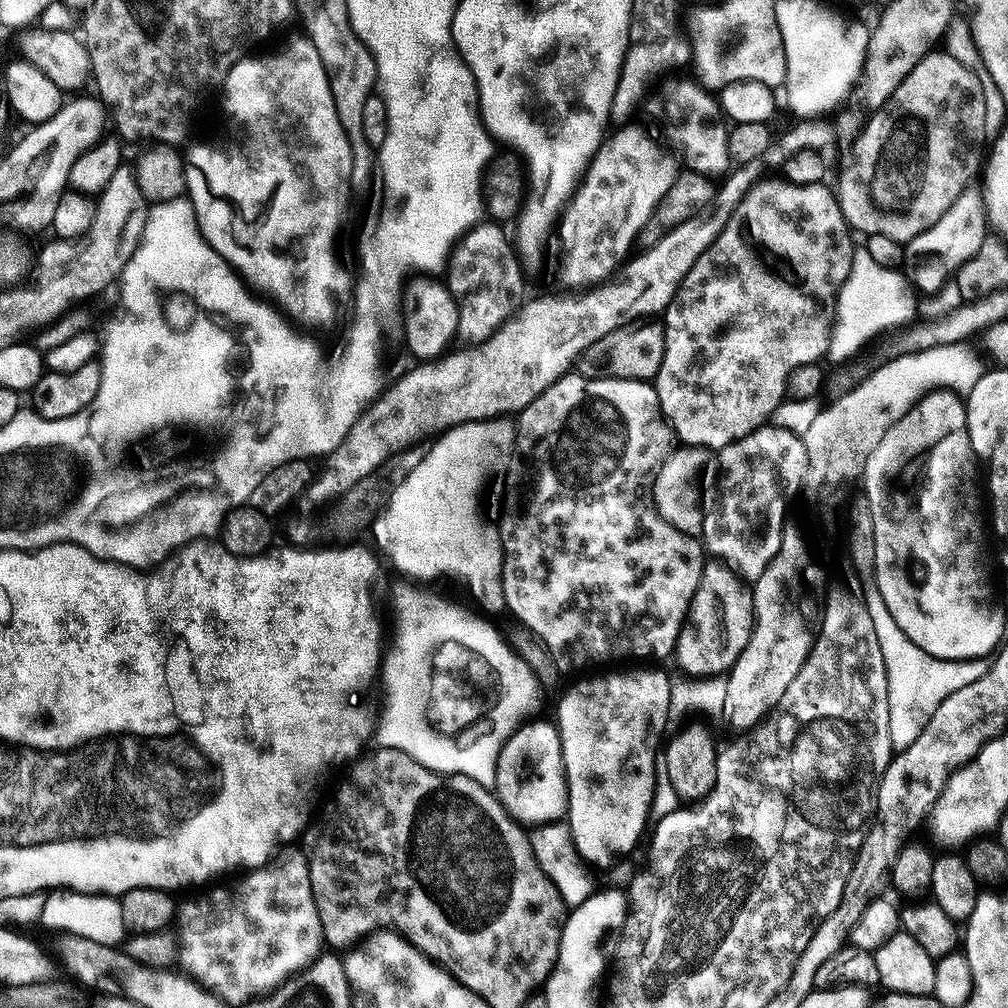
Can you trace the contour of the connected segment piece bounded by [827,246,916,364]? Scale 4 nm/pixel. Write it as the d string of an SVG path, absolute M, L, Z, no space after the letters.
M863 246L852 253L850 274L836 296L836 322L832 325L832 338L827 359L836 364L844 364L851 356L856 356L875 336L900 328L912 320L916 312L913 289L906 281L903 271L878 266L874 258Z

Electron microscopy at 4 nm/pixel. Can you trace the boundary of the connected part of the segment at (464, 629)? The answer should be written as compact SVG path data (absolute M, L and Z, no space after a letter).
M404 584L396 592L396 604L400 607L400 629L396 632L396 646L392 653L387 653L386 663L383 665L383 675L388 675L388 713L384 716L384 721L378 724L379 747L393 748L396 744L404 744L401 750L410 754L418 762L422 762L428 768L433 768L436 772L443 772L450 776L465 776L474 778L482 787L489 790L496 786L496 767L500 752L513 736L516 729L520 727L525 718L531 717L536 707L540 704L540 684L538 676L533 672L523 657L515 647L507 644L500 636L495 636L490 629L484 628L484 620L480 616L458 605L448 599L420 590L410 584Z

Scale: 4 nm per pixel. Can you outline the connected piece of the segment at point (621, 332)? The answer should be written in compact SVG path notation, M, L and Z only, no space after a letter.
M633 322L610 330L606 338L598 338L577 357L574 368L591 380L647 380L655 377L664 353L664 326L660 322Z

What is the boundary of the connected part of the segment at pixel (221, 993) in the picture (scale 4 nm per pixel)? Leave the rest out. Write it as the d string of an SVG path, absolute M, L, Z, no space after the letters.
M260 868L251 869L236 884L214 889L208 898L188 900L177 907L176 920L182 926L179 965L231 1007L271 991L311 964L323 941L312 893L308 904L280 904L280 896L260 896L272 884L252 884L256 876Z

